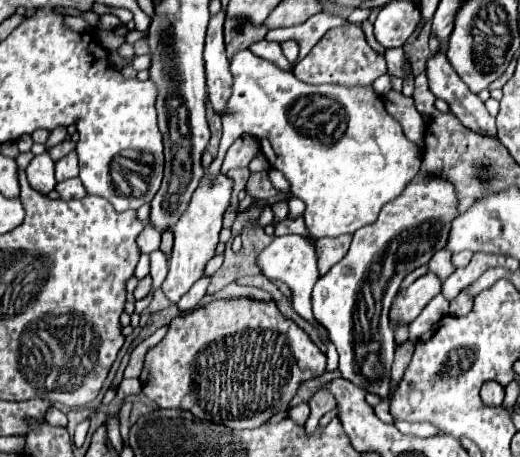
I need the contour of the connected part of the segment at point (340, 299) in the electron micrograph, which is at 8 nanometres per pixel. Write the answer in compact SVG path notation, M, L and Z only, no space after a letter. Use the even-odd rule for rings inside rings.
M418 173L418 175L414 177L414 181L408 183L408 189L404 189L404 193L400 193L400 197L396 197L396 201L390 201L388 205L384 205L384 209L380 211L380 217L378 217L372 225L364 225L362 229L358 229L358 231L354 233L354 239L352 239L352 245L350 245L350 251L348 251L348 263L346 263L346 257L344 257L344 259L342 259L340 263L336 263L324 277L320 277L320 279L316 281L316 285L314 285L314 291L312 291L314 317L316 317L316 321L328 331L330 341L336 345L336 351L338 351L338 355L340 355L340 363L338 363L340 375L342 375L344 379L352 381L354 385L360 385L360 387L366 389L368 393L378 395L380 399L386 399L386 397L390 395L390 367L392 367L394 351L396 351L394 333L392 333L392 329L390 329L390 319L388 319L390 305L392 305L392 301L394 301L394 297L396 297L396 293L398 293L398 287L400 287L402 279L404 279L410 271L414 271L416 267L426 265L426 263L432 259L432 255L434 255L436 251L440 251L440 249L446 247L446 243L448 243L448 231L452 229L452 221L454 221L456 217L458 217L458 197L456 197L456 189L454 189L454 185L448 183L448 181L442 179L442 177L422 177L422 173ZM383 253L388 253L388 261L386 261L386 263L380 263L380 265L376 263L376 273L374 273L374 262L378 261ZM404 253L410 253L410 271L408 271L408 265L406 265L406 267L400 267L400 265L398 265L400 261L404 261Z

